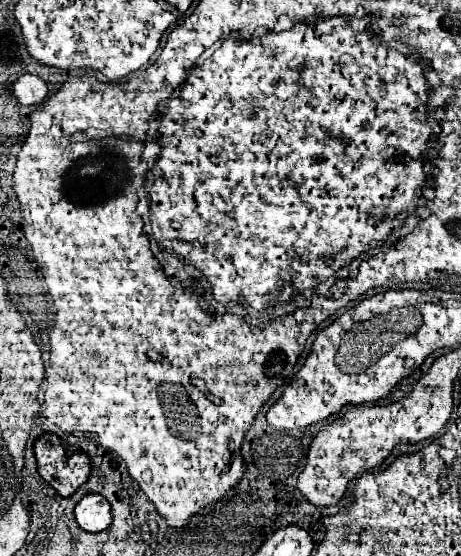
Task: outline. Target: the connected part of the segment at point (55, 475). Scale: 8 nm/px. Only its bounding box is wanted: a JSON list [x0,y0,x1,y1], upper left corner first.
[34,435,90,497]

